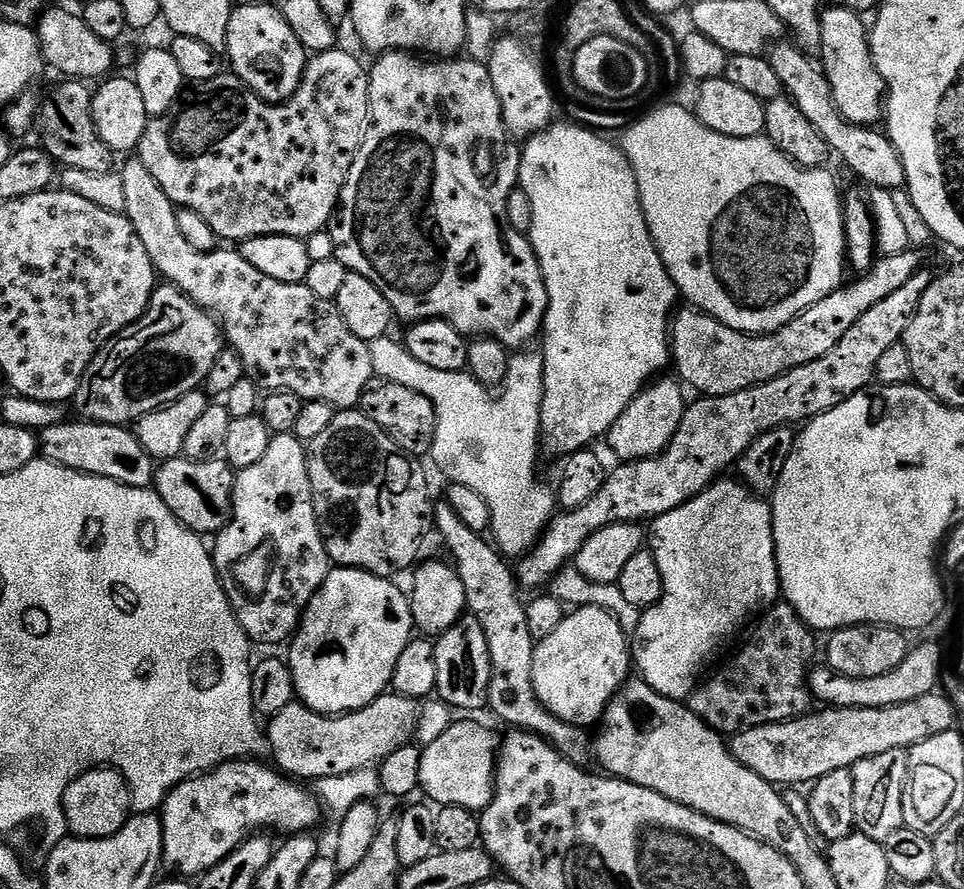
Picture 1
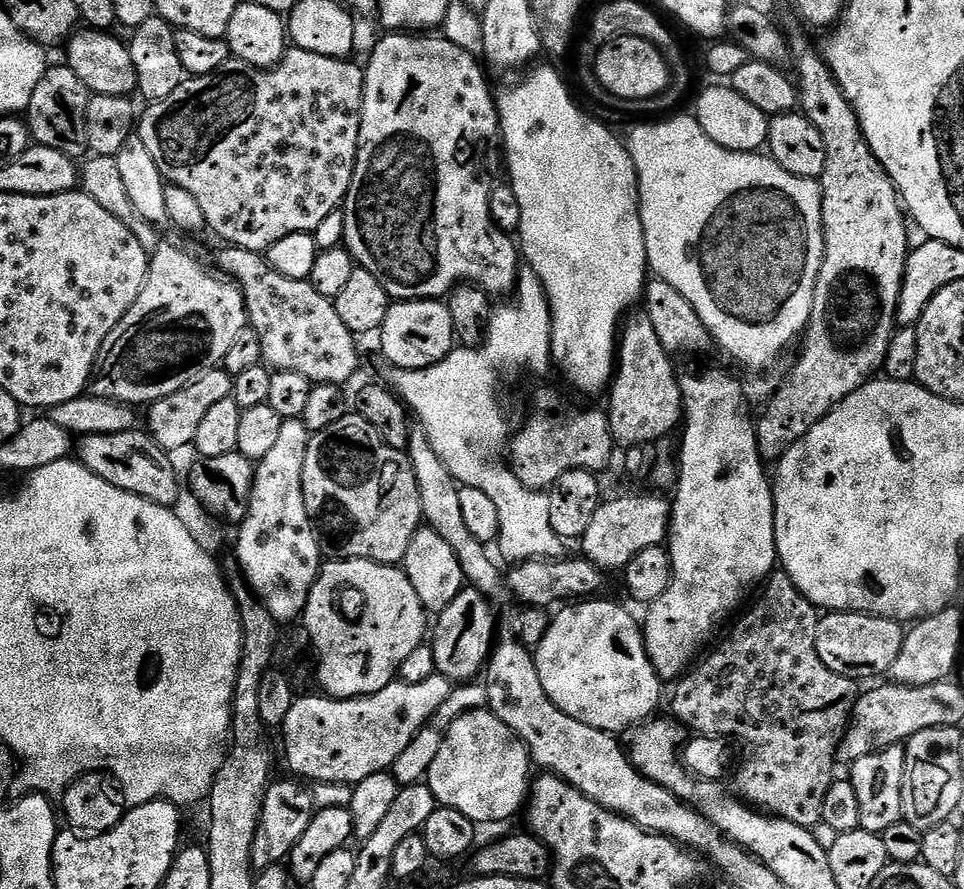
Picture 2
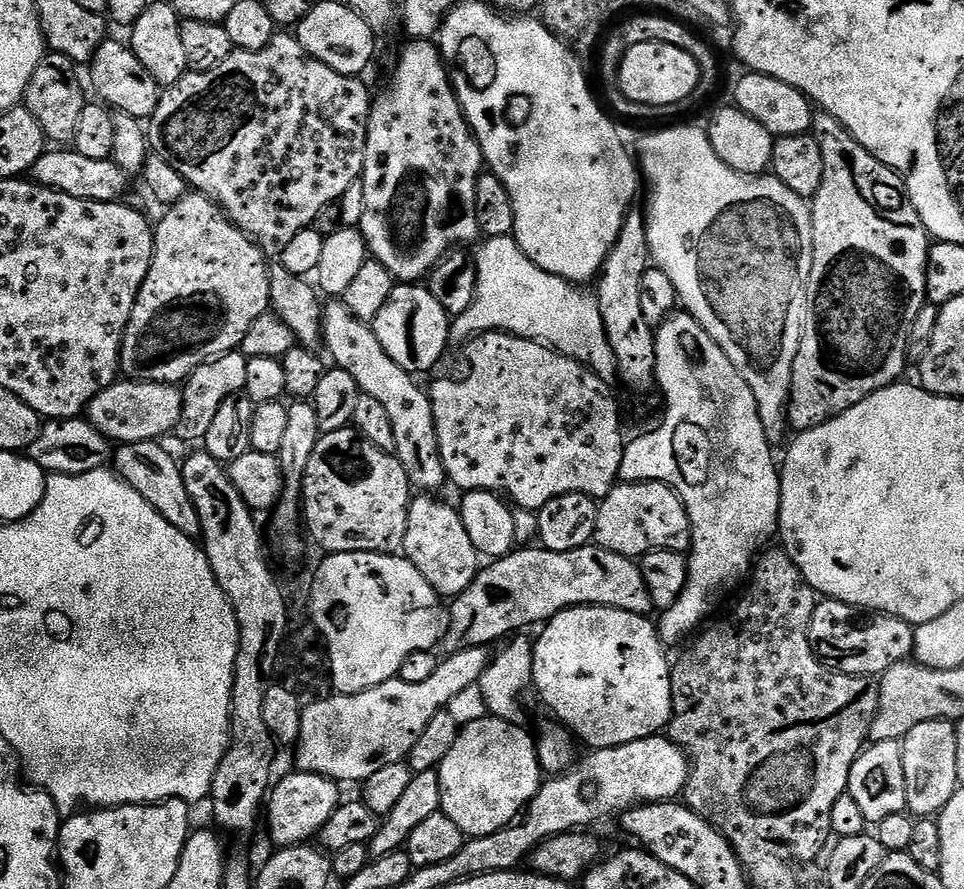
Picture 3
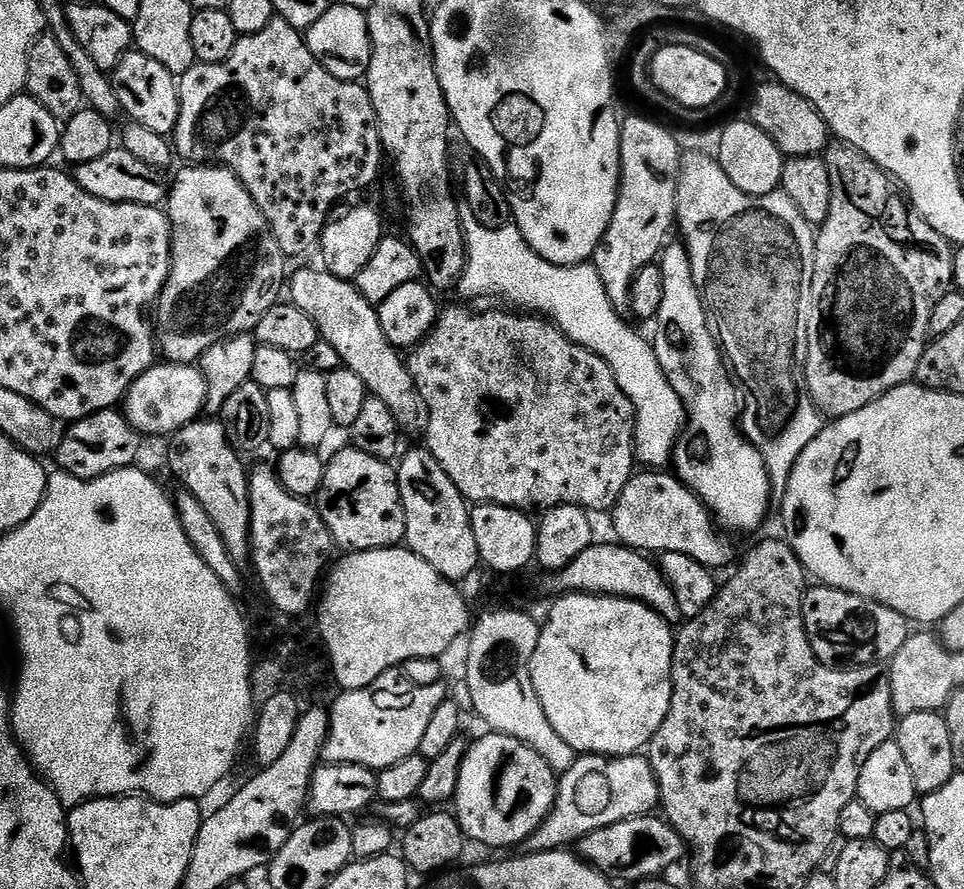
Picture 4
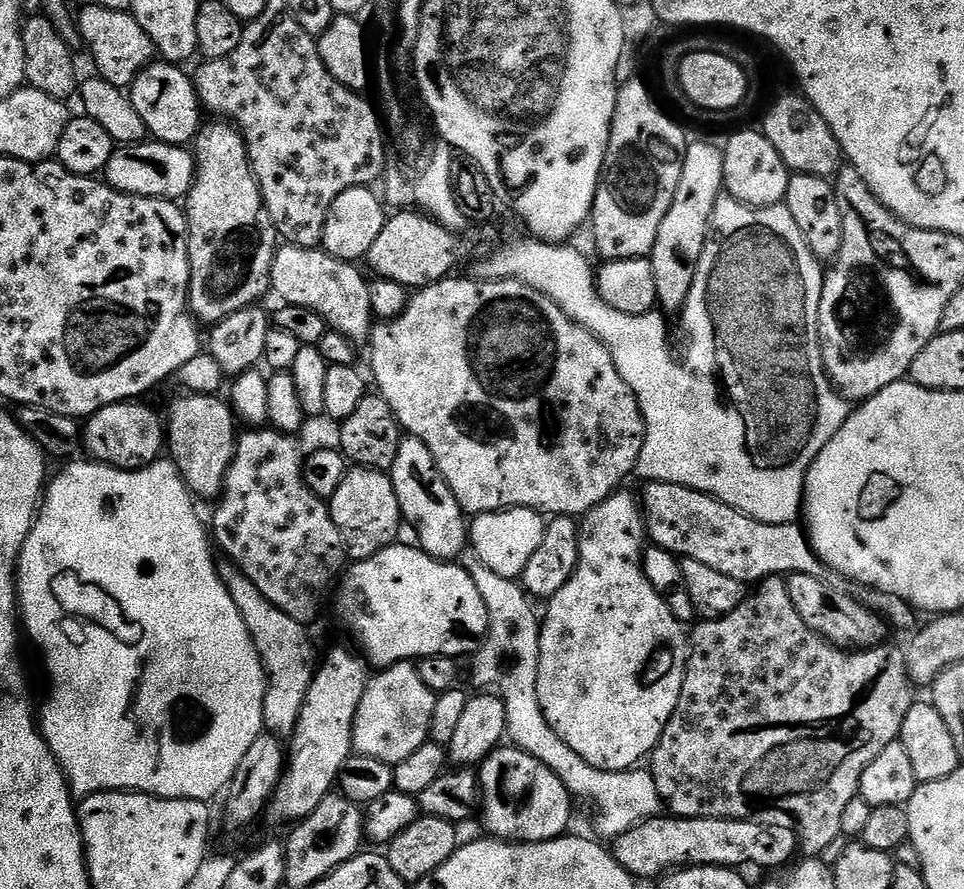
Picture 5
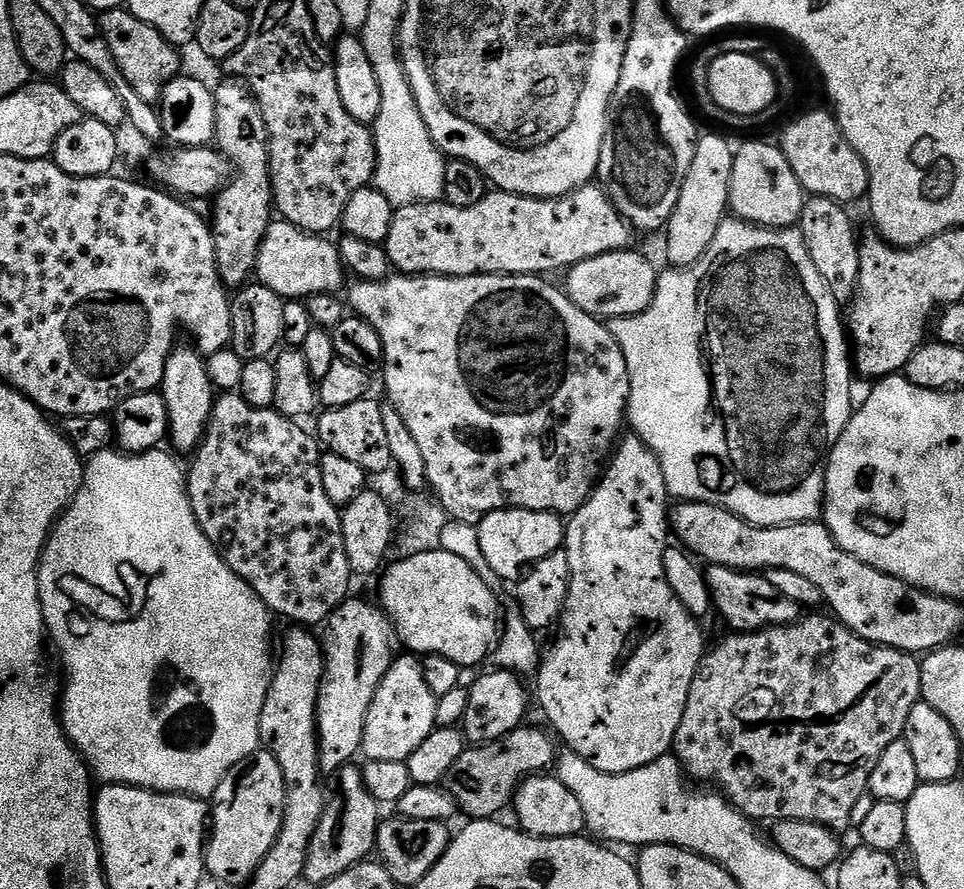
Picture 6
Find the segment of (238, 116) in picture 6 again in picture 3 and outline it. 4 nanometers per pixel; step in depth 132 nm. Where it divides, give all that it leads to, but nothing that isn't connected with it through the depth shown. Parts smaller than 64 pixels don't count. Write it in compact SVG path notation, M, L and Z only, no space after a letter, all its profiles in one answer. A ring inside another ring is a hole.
M186 194L165 212L168 213L161 218L160 224L158 220L155 225L156 253L124 331L120 371L129 380L179 385L207 360L237 351L242 338L246 338L246 330L250 330L250 325L263 312L269 311L272 303L270 260L252 237L237 228L209 196Z

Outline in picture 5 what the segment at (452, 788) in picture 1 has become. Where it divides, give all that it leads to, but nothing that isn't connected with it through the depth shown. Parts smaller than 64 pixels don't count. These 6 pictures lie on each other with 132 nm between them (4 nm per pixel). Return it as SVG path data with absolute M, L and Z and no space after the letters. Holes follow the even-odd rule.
M501 746L492 752L484 760L484 763L478 768L479 790L482 801L482 810L484 808L484 828L489 837L497 840L506 840L513 844L537 844L543 840L556 840L558 837L565 835L569 831L568 823L572 820L572 804L574 805L574 797L572 793L566 790L566 786L558 778L558 774L554 774L554 770L550 770L538 758L534 758L530 754L526 754L521 748L515 746Z

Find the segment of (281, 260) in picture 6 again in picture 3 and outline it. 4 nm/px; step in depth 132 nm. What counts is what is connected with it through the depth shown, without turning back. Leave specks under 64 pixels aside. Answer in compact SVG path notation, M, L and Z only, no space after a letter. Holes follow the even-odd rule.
M332 298L324 304L324 339L323 347L328 347L327 355L332 355L331 363L346 370L354 382L358 382L361 392L370 394L370 398L382 405L386 414L390 414L390 423L394 425L395 455L406 470L406 478L413 489L420 494L436 494L446 484L448 475L442 462L438 446L438 434L434 422L432 398L415 384L413 373L402 370L374 334L374 330L363 320L354 318L344 305L343 299Z

